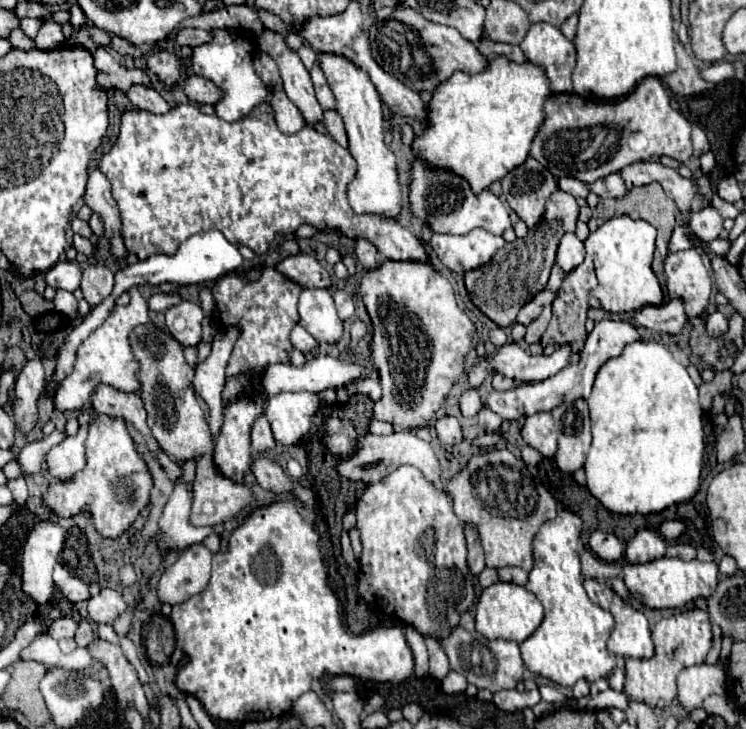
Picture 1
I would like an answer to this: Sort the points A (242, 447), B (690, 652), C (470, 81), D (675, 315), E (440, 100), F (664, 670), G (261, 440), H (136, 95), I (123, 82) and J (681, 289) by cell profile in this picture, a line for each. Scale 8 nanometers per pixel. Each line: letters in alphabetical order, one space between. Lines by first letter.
A
B F
C E
D
G
H
I
J

